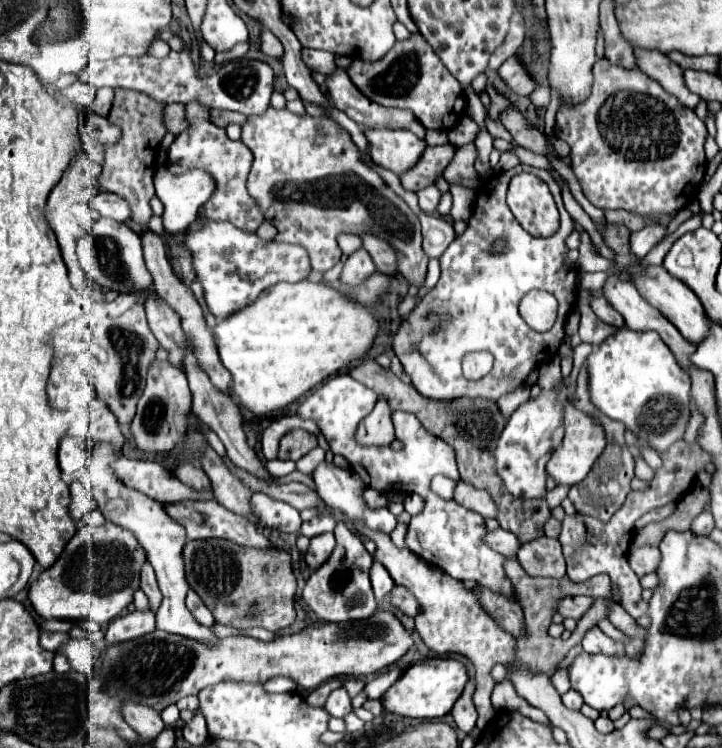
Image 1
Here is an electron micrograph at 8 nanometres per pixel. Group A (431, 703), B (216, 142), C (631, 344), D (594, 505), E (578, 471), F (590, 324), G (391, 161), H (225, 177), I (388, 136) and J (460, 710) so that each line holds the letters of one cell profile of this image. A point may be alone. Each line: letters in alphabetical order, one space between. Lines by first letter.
A
B H
C
D
E
F
G I
J

